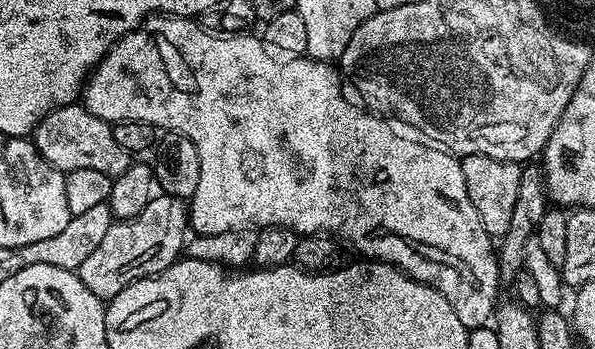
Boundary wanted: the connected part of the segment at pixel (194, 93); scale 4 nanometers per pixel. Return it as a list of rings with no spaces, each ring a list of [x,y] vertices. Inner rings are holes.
[[[150,16],[136,26],[129,34],[125,34],[111,49],[108,54],[102,56],[100,62],[97,63],[92,74],[89,75],[83,87],[83,105],[85,109],[90,110],[95,116],[99,116],[107,123],[126,122],[127,120],[139,120],[151,124],[158,131],[172,132],[174,134],[182,134],[187,136],[187,140],[191,140],[191,144],[195,144],[195,148],[199,152],[199,188],[193,194],[191,201],[188,203],[187,209],[189,211],[188,225],[191,227],[194,235],[198,234],[218,234],[219,232],[227,232],[228,230],[243,230],[246,228],[264,228],[266,226],[282,226],[288,230],[295,231],[298,236],[321,236],[329,235],[336,236],[342,243],[350,242],[355,249],[358,250],[358,255],[364,256],[369,260],[376,260],[379,262],[388,262],[389,265],[397,267],[398,270],[414,278],[417,282],[426,282],[431,288],[439,291],[447,300],[447,304],[451,304],[451,308],[455,308],[455,316],[459,316],[459,320],[463,320],[463,324],[467,328],[475,326],[486,325],[494,317],[495,311],[499,305],[499,297],[497,298],[497,286],[499,287],[499,267],[497,265],[498,251],[495,249],[494,239],[487,232],[487,228],[483,228],[483,220],[479,220],[479,212],[475,212],[475,204],[471,204],[471,200],[467,196],[467,184],[463,180],[463,168],[460,161],[454,155],[450,154],[448,150],[436,145],[426,144],[424,141],[412,142],[409,138],[404,138],[401,134],[396,134],[391,127],[388,126],[384,117],[378,116],[376,113],[368,112],[364,114],[357,106],[352,106],[347,99],[341,95],[341,81],[343,82],[342,75],[330,63],[318,62],[315,58],[308,56],[289,56],[284,60],[286,62],[276,62],[272,58],[274,55],[267,49],[266,43],[260,37],[252,38],[252,33],[246,32],[243,34],[209,34],[205,29],[200,26],[193,18],[178,18],[176,16]],[[297,158],[301,162],[305,162],[305,166],[310,170],[313,175],[310,176],[306,182],[300,182],[297,179]]]

